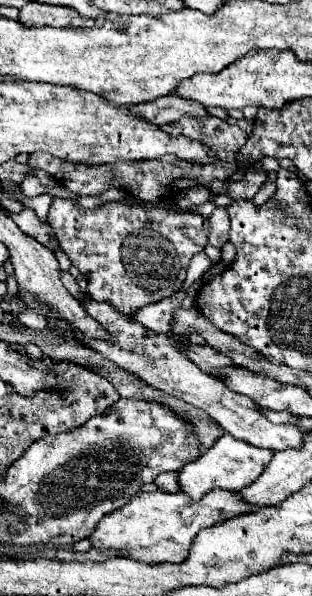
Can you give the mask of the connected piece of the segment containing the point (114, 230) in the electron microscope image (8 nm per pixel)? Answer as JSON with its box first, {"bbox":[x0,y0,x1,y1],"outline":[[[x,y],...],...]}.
{"bbox":[47,200,207,314],"outline":[[[53,200],[47,220],[71,264],[87,276],[87,294],[95,302],[109,302],[123,314],[159,302],[183,286],[193,254],[207,246],[207,218],[195,212],[165,210],[161,202],[135,206],[107,202],[87,210],[69,200]]]}

